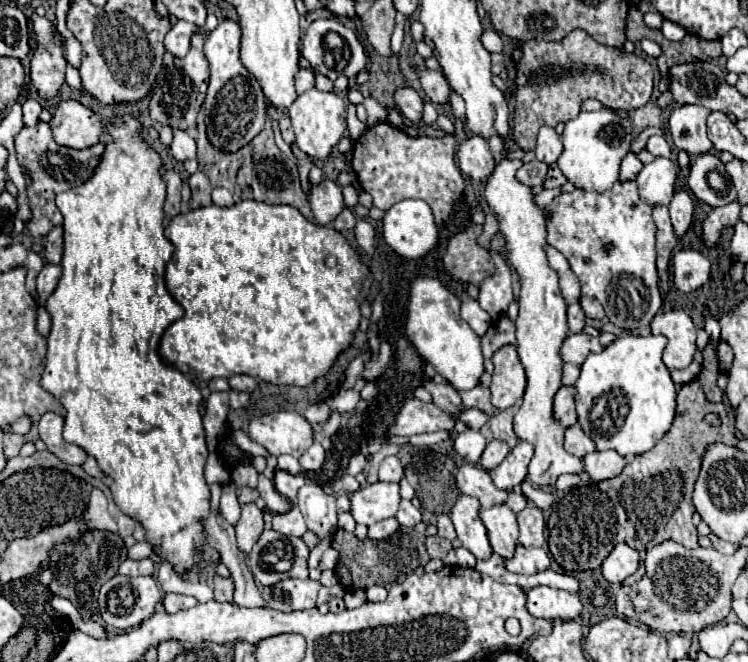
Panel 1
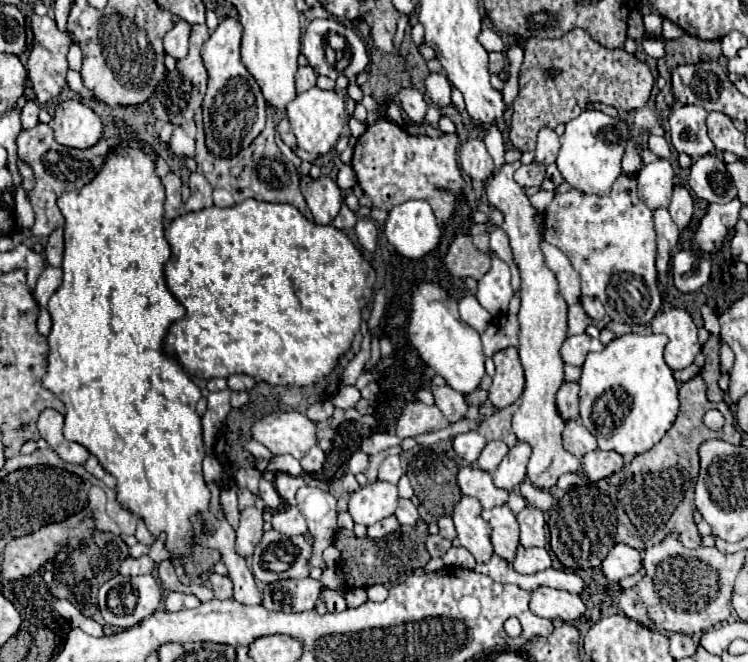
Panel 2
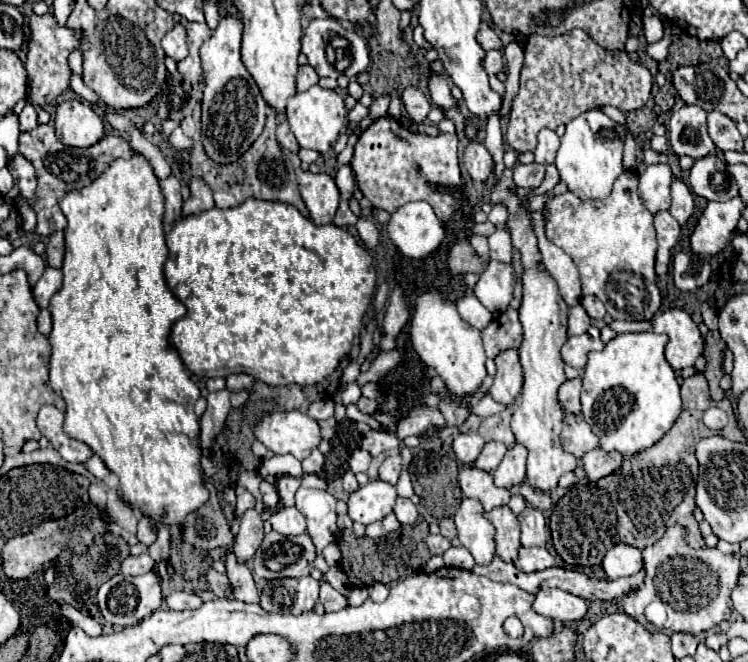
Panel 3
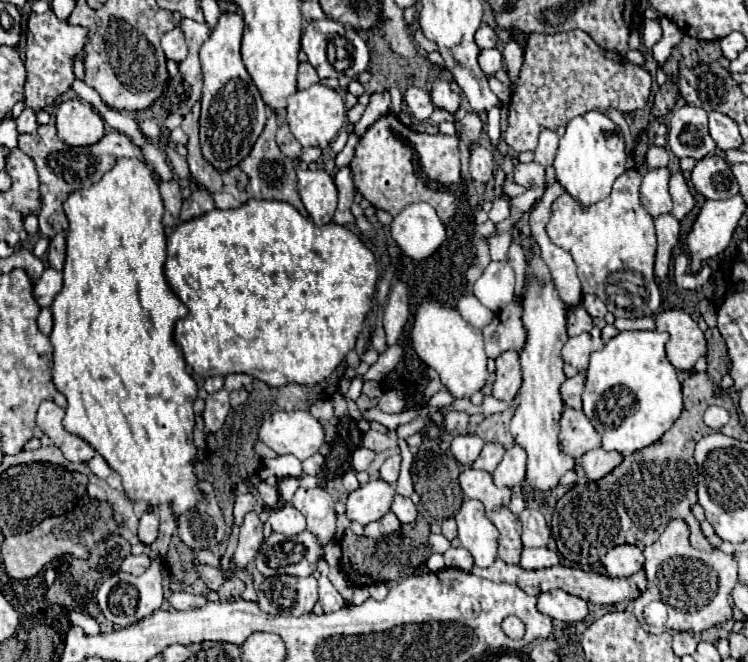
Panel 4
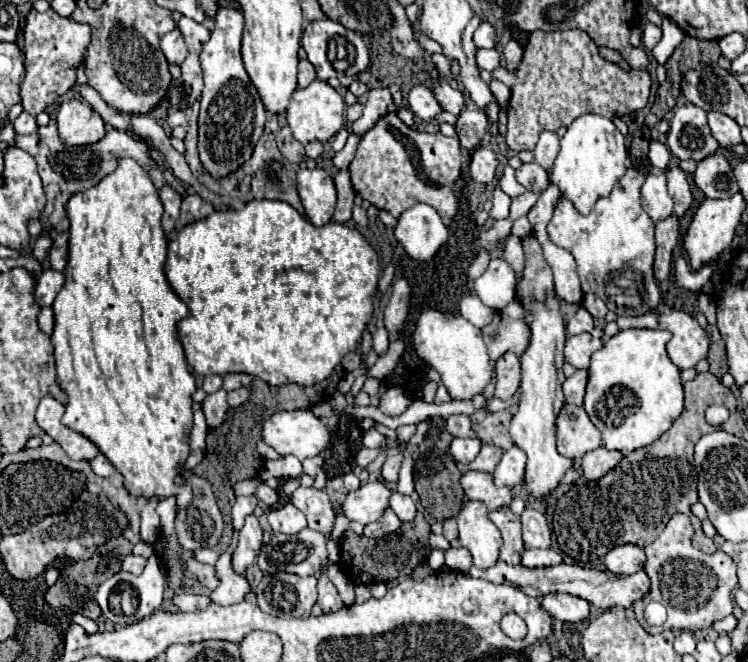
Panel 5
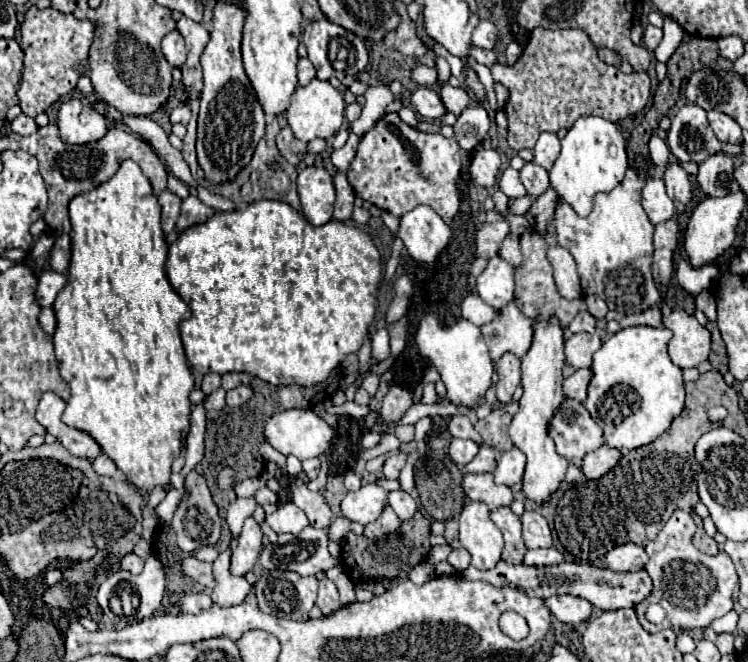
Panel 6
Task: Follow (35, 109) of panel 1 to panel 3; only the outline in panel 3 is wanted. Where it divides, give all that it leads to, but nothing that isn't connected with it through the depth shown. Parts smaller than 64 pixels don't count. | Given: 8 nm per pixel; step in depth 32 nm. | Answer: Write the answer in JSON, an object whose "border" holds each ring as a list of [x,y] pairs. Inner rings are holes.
{"border":[[[26,104],[22,114],[18,116],[18,122],[20,122],[20,132],[34,130],[38,126],[38,110],[32,104]]]}

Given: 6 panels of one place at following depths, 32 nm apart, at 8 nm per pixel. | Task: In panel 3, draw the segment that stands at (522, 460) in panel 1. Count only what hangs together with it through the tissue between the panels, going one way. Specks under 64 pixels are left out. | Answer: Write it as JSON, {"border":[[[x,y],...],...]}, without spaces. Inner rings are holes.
{"border":[[[516,444],[514,448],[510,448],[504,454],[496,472],[492,474],[494,484],[508,488],[508,490],[522,484],[524,478],[526,478],[526,456],[528,456],[528,450],[522,444]]]}

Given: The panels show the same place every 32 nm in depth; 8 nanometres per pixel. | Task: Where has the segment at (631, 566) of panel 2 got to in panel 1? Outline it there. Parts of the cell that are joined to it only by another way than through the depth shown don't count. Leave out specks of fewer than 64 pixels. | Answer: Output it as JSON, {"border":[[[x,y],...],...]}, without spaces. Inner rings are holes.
{"border":[[[616,544],[616,548],[602,562],[602,574],[610,584],[620,584],[624,578],[638,570],[640,556],[628,544]]]}

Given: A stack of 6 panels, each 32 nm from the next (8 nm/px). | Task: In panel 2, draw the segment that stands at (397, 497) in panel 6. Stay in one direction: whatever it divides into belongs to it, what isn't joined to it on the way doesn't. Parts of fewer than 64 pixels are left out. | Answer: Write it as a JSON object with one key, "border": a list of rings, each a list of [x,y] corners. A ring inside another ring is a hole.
{"border":[[[400,498],[400,500],[398,500],[398,508],[396,508],[396,518],[398,518],[398,522],[400,522],[402,526],[414,526],[416,520],[420,518],[420,514],[418,514],[416,506],[414,506],[410,500]]]}

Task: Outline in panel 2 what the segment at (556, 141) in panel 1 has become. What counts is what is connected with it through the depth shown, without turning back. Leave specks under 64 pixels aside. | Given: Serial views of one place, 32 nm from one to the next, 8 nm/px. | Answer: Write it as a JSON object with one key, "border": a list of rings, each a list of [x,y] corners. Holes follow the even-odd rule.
{"border":[[[542,128],[538,132],[538,146],[534,150],[536,162],[540,164],[552,164],[560,150],[560,138],[552,128]]]}

